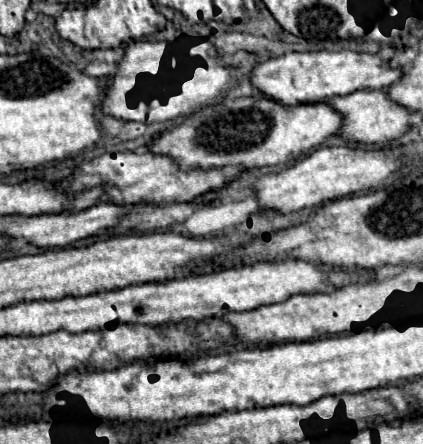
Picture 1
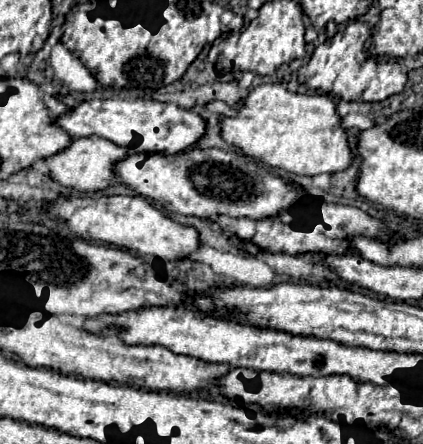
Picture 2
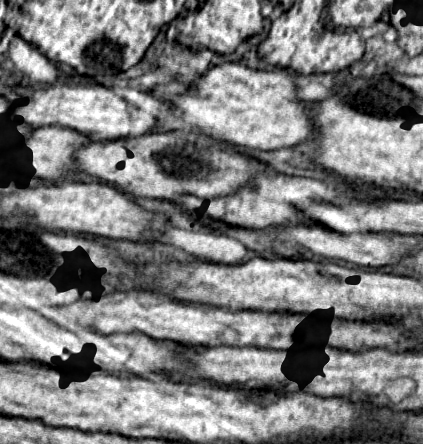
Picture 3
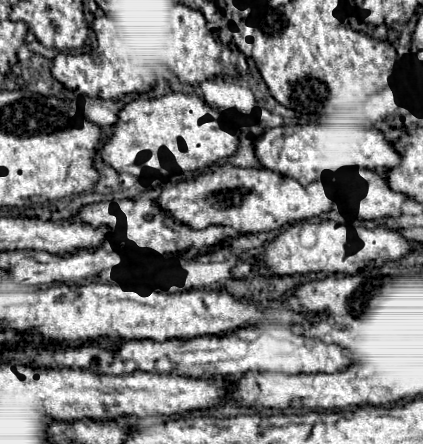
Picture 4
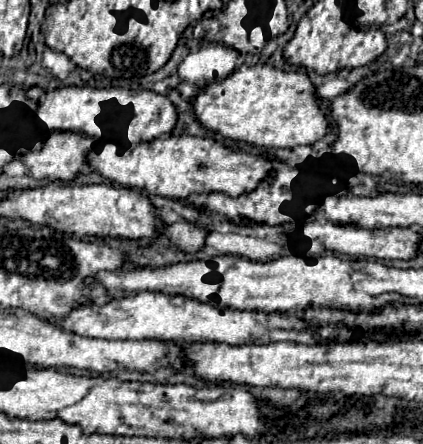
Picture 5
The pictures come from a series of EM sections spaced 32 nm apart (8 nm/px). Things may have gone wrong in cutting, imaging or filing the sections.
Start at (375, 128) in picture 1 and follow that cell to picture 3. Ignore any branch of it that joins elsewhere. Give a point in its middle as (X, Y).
(46, 155)

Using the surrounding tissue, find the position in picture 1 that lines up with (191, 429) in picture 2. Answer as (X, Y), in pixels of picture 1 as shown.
(266, 378)

